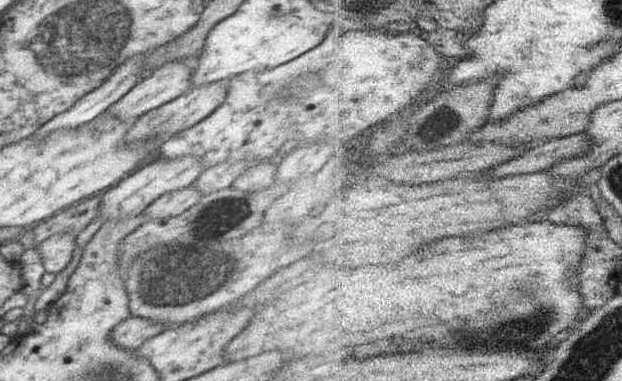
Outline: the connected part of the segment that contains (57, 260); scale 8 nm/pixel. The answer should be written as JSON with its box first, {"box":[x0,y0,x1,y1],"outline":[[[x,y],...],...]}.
{"box":[35,233,78,273],"outline":[[[63,233],[52,235],[35,246],[42,257],[43,267],[47,273],[59,273],[71,261],[72,252],[76,246],[78,233]]]}

